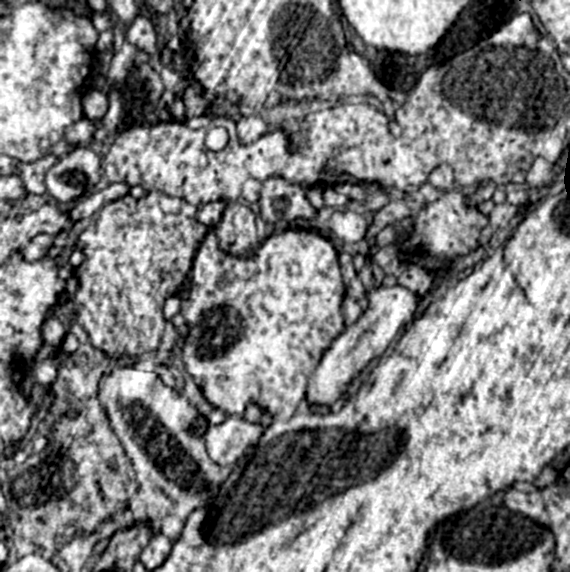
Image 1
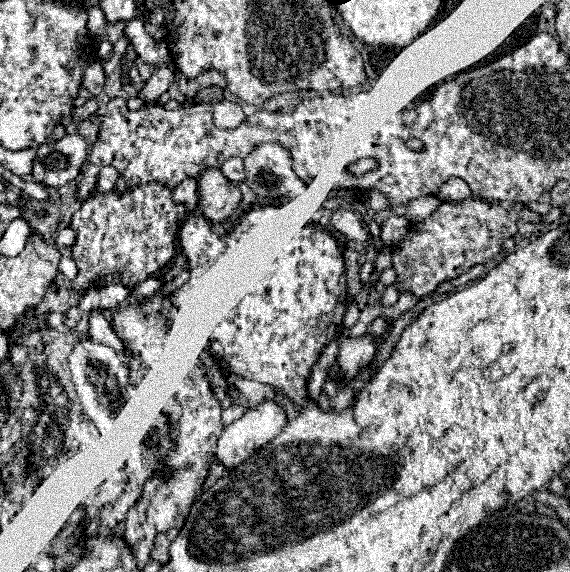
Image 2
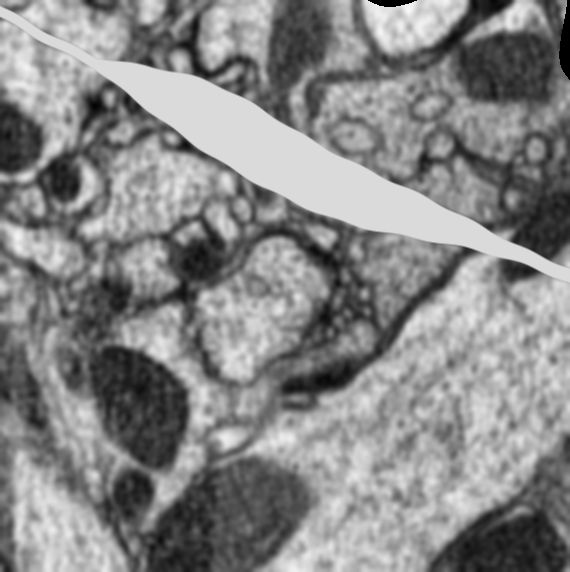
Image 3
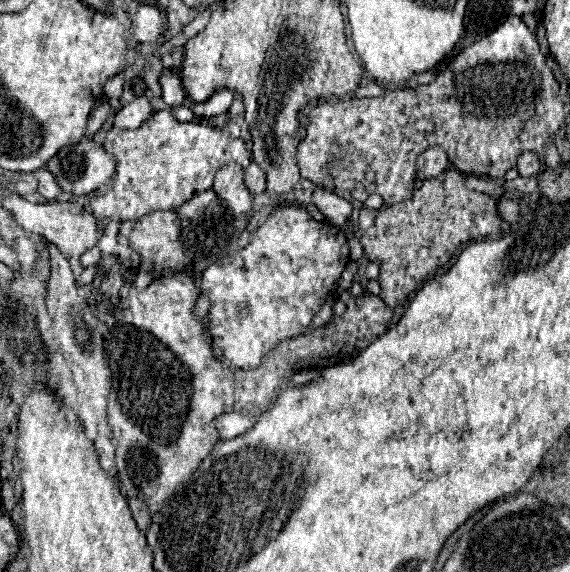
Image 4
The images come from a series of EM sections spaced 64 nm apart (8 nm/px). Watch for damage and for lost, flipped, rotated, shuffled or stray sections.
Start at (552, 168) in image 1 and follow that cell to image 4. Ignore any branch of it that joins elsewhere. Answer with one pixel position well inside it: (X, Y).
(528, 164)

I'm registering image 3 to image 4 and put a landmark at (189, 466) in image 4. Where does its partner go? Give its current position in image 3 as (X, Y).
(182, 483)

